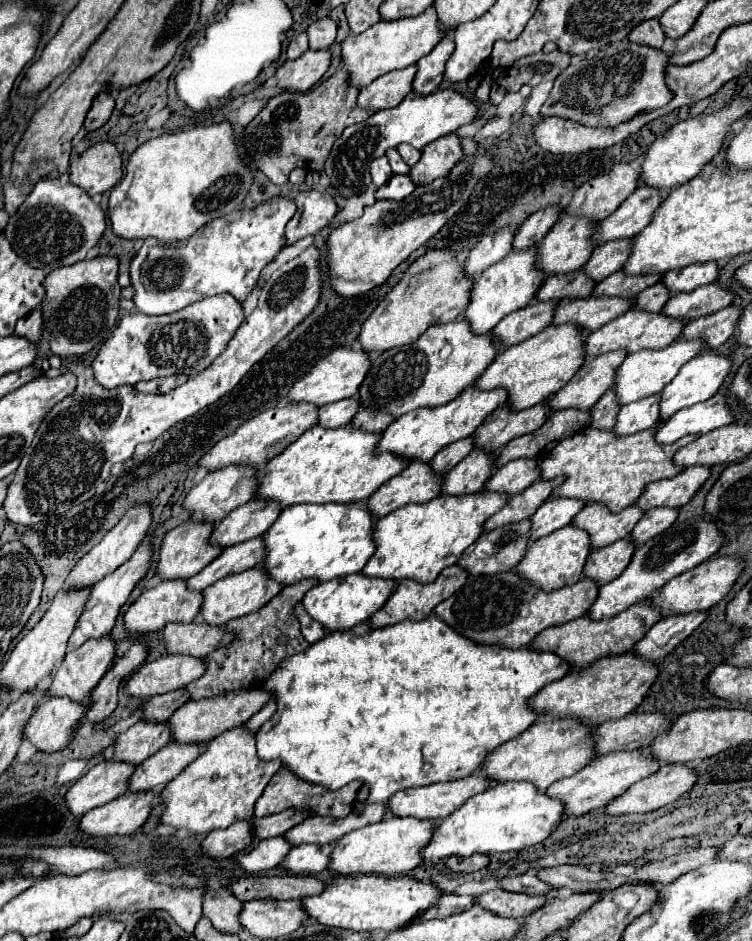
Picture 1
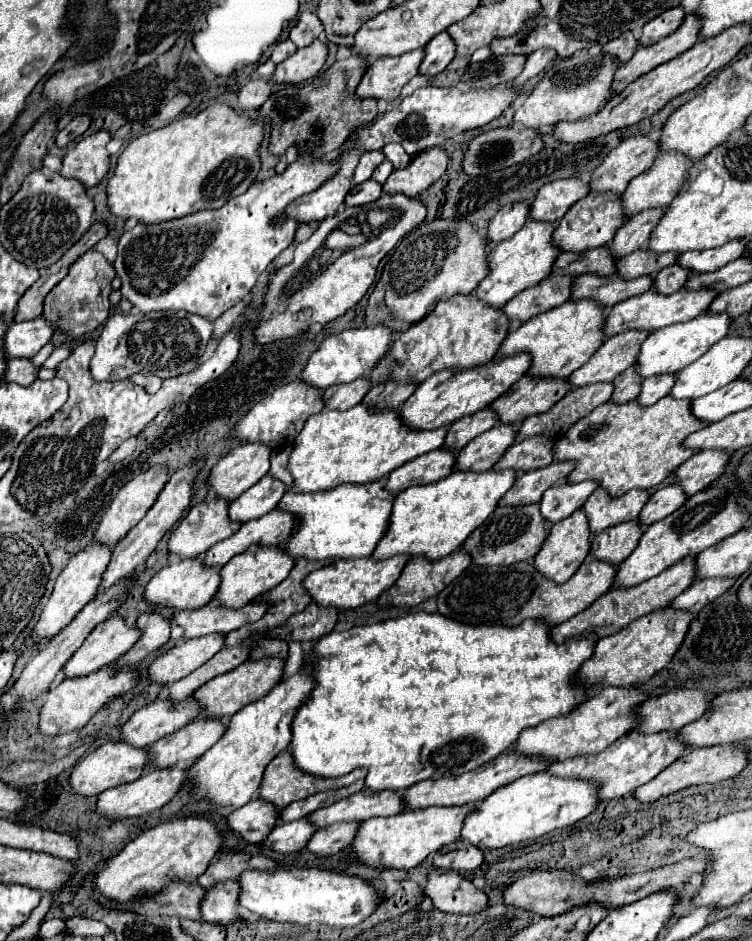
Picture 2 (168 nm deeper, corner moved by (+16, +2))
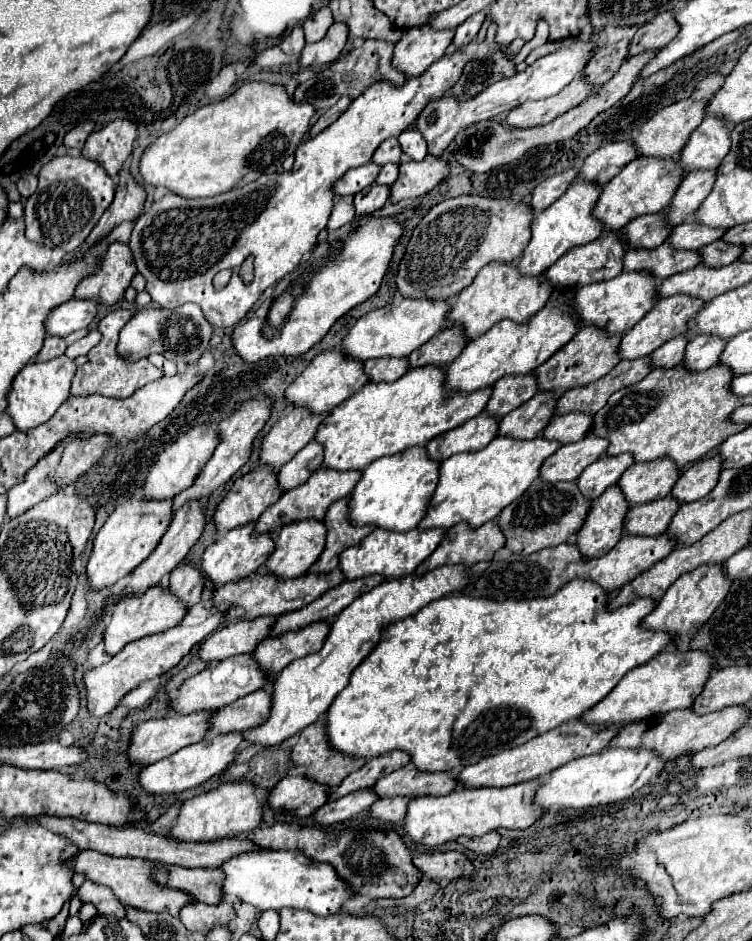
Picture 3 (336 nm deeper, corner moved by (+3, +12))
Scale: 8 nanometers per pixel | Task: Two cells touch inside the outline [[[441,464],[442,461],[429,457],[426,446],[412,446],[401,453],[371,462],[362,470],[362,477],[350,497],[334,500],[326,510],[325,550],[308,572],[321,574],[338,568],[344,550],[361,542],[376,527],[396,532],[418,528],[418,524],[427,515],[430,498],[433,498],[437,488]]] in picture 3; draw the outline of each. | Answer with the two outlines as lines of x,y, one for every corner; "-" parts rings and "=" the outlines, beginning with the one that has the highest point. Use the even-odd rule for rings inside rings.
412,446
393,456
374,460
362,470
361,479
351,491
350,523
355,526
376,525
396,532
418,528
437,488
441,464
442,461
429,457
426,446
=
350,497
334,500
326,510
326,545
319,560
308,572
328,573
338,568
340,555
355,546
375,530
376,525
355,526
350,523
348,507

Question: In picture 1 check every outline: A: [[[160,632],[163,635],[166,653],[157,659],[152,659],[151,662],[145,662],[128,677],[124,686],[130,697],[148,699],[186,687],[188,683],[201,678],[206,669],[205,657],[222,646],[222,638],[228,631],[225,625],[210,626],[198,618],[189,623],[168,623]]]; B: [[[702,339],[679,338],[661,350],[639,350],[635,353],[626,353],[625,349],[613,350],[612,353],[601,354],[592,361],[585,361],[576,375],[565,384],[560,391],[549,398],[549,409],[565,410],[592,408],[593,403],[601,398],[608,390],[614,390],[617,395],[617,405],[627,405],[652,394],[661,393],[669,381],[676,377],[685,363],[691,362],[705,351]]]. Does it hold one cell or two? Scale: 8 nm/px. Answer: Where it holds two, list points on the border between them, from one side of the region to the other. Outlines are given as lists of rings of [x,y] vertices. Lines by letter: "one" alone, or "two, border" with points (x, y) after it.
A: two, border (166, 653), (183, 653), (188, 656), (204, 657)
B: two, border (627, 353), (616, 369), (616, 375), (612, 381), (612, 389)

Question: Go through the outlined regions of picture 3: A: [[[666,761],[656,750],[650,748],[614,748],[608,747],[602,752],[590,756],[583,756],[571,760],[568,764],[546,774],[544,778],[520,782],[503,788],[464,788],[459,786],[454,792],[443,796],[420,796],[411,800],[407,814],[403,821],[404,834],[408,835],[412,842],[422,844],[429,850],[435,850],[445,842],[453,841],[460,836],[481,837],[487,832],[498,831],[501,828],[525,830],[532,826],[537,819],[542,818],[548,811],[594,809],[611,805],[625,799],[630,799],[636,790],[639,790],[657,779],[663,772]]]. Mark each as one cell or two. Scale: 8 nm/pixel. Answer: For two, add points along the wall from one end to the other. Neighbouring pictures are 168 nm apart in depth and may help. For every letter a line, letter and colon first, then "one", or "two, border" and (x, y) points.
A: two, border (543, 778), (533, 800), (544, 812)

